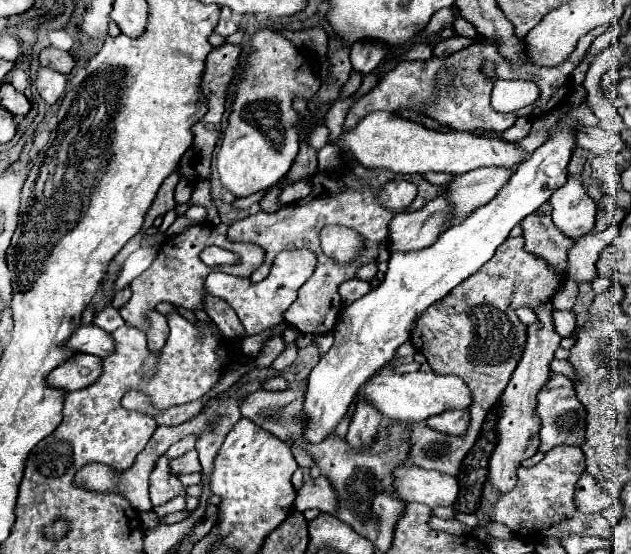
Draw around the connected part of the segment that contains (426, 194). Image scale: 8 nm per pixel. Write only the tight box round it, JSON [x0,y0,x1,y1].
[407,174,443,212]

